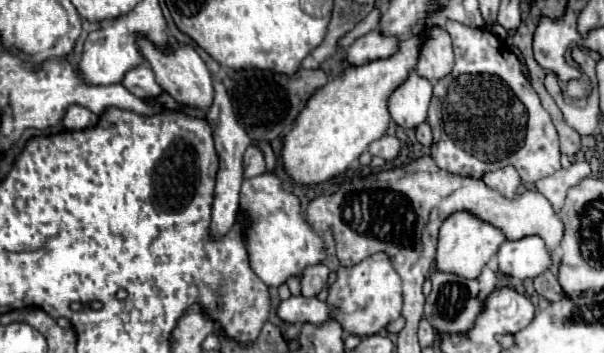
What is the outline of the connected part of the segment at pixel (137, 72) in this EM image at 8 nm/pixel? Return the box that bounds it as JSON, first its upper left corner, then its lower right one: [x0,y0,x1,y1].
[122,65,162,99]

